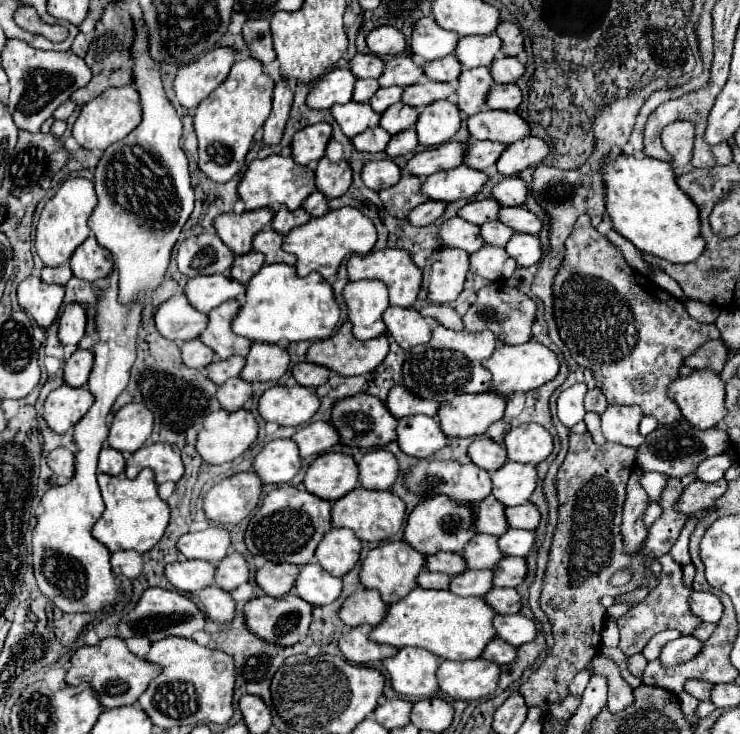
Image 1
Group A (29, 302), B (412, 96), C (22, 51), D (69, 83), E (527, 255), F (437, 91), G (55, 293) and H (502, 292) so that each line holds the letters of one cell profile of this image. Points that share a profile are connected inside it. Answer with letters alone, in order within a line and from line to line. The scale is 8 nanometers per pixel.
A G
B F
C D
E
H

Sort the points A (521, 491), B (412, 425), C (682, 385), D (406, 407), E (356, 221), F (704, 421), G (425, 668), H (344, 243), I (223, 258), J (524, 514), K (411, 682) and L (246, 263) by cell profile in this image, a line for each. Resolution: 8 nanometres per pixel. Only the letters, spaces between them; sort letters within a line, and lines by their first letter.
A
B
C F
D
E H
G K
I
J
L

